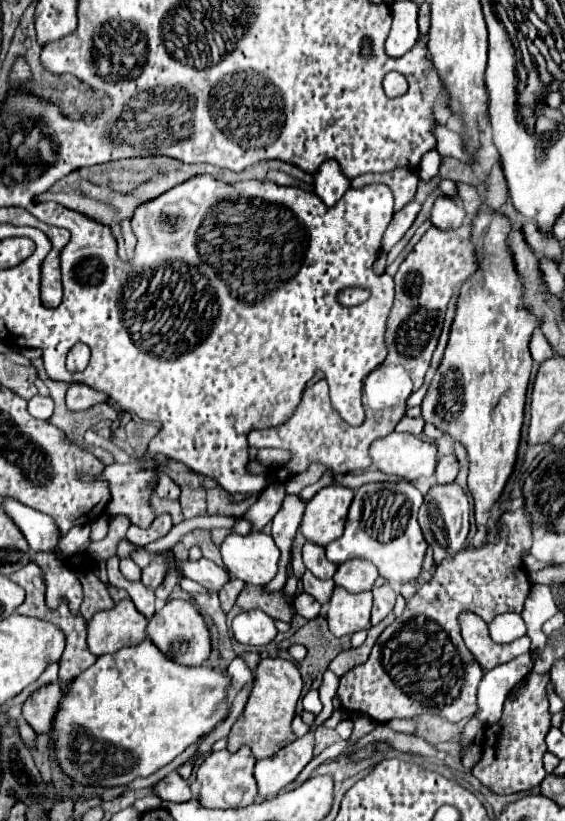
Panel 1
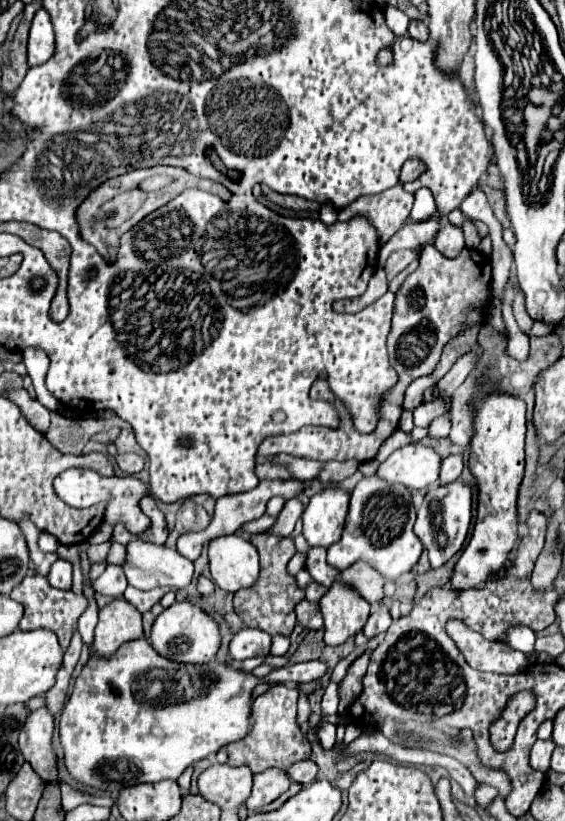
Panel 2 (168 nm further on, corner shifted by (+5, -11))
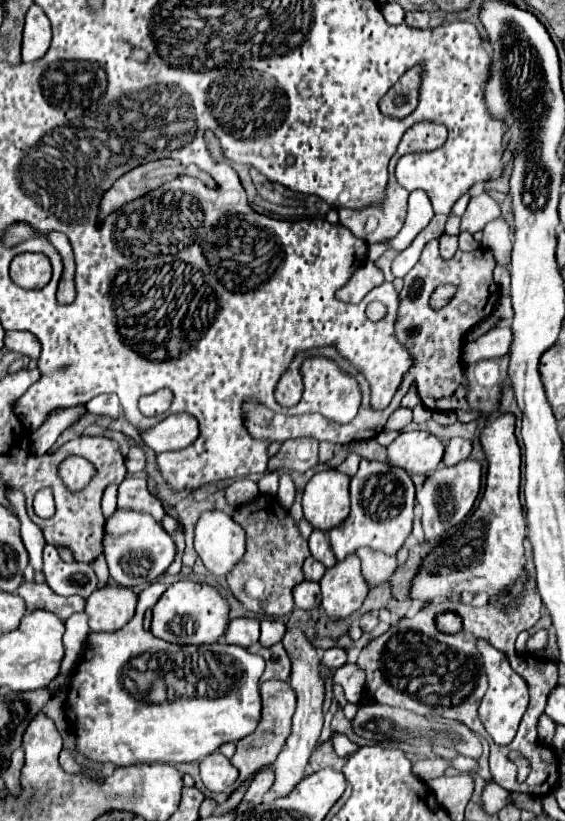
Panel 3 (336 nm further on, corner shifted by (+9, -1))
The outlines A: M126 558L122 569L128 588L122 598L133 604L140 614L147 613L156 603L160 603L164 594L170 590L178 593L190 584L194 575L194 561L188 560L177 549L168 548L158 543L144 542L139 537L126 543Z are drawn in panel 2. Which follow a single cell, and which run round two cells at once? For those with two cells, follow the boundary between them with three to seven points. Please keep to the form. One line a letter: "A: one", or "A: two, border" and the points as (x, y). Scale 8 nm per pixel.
A: two, border (128, 586), (144, 590), (157, 586), (169, 586), (172, 588)

